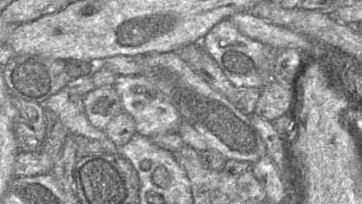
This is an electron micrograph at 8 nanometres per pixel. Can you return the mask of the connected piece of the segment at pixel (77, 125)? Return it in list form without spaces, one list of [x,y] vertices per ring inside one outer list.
[[[65,86],[40,105],[56,113],[69,134],[99,141],[105,153],[118,153],[119,147],[107,138],[103,130],[91,125],[87,119],[83,96],[72,93]]]

